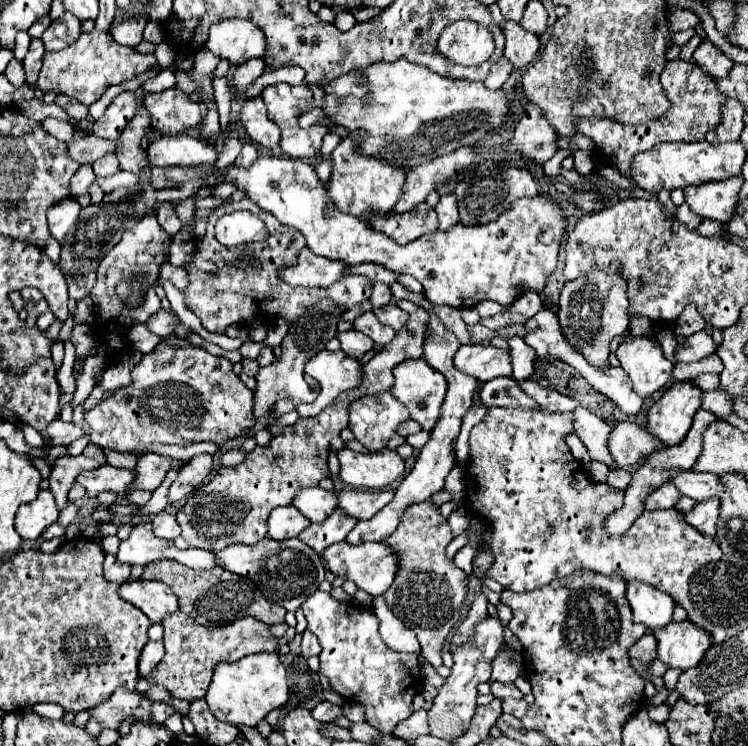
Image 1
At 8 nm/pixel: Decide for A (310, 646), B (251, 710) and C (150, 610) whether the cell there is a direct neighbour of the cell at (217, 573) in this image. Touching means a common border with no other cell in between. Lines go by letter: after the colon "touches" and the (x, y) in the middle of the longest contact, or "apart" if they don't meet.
A: apart
B: apart
C: touches (167, 585)

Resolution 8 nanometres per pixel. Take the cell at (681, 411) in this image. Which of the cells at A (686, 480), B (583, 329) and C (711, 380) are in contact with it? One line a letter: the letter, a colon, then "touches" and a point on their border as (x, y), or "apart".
A: apart
B: apart
C: touches (696, 386)

